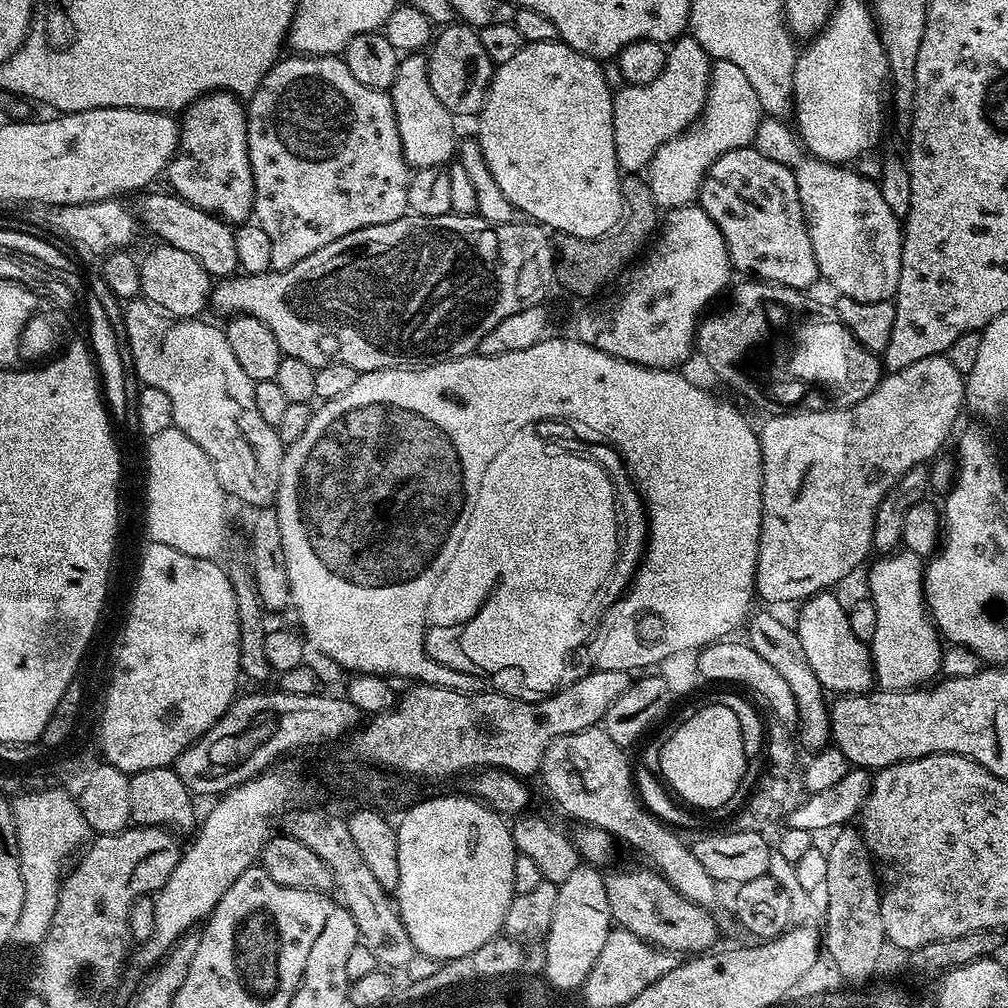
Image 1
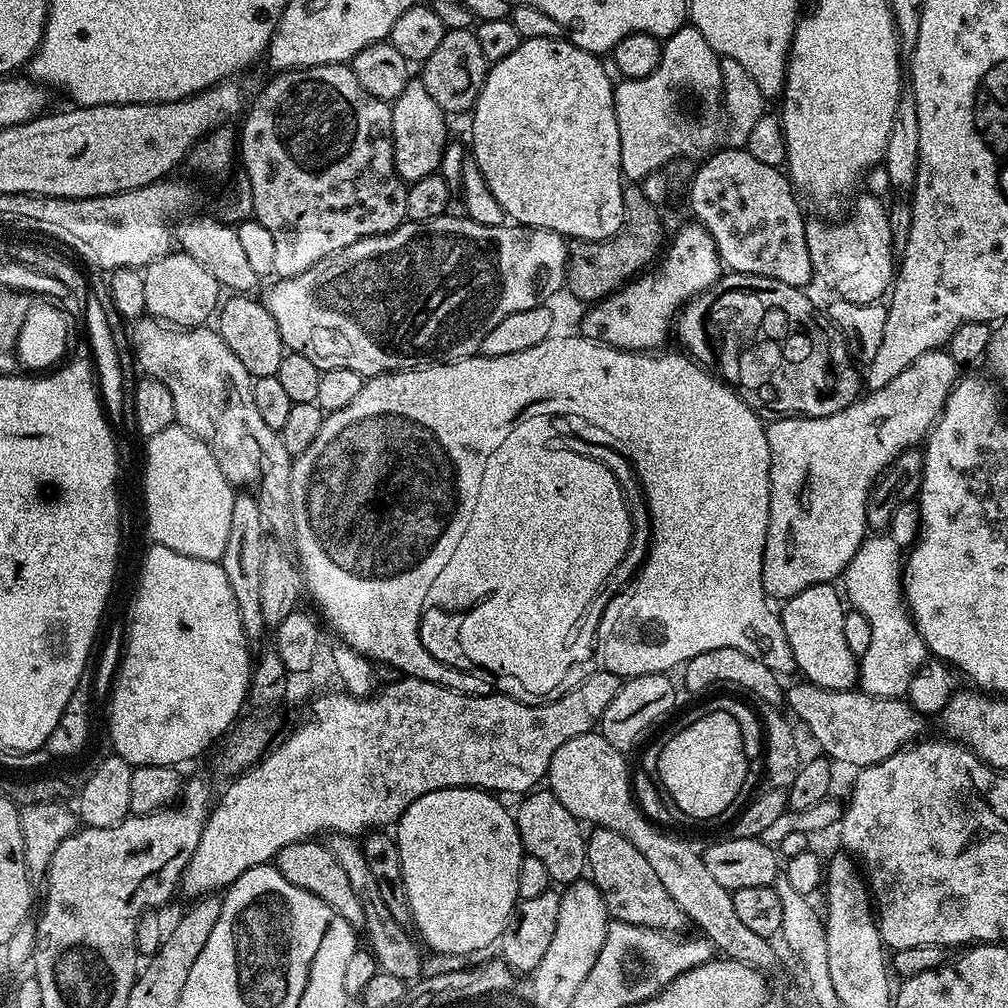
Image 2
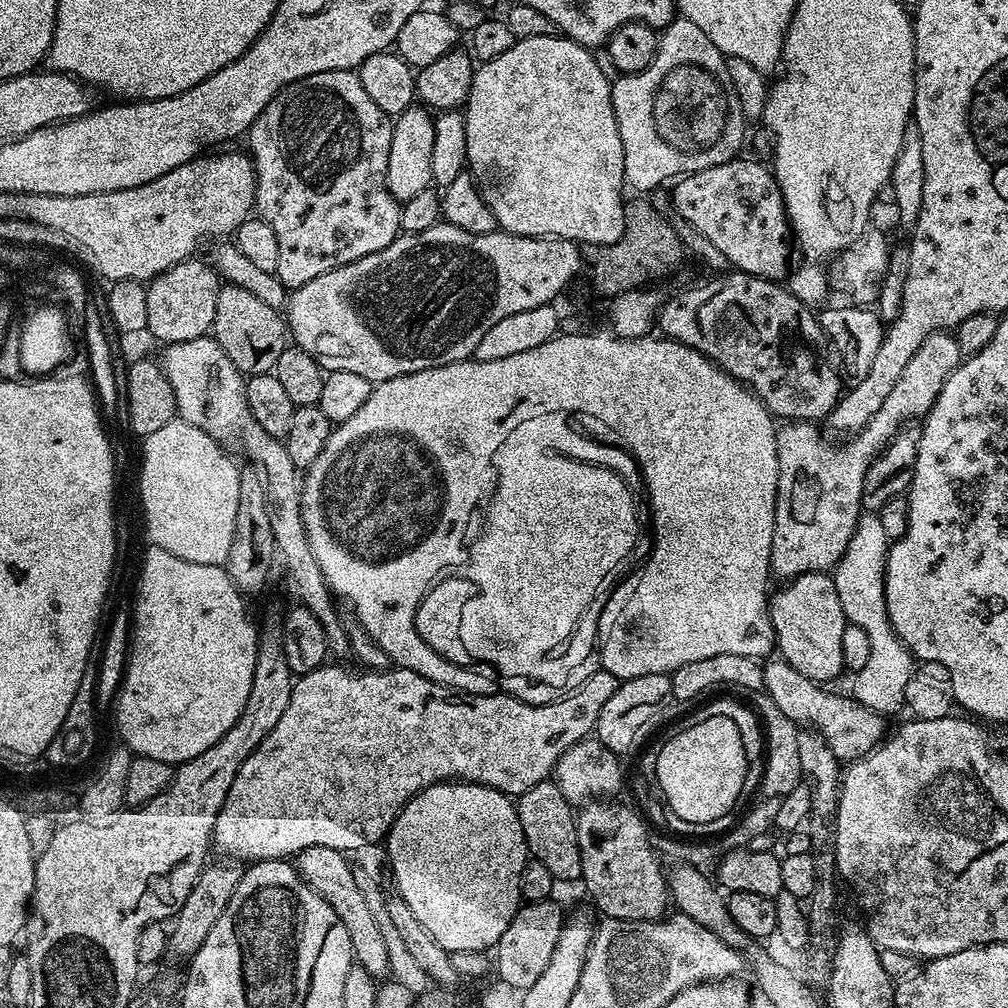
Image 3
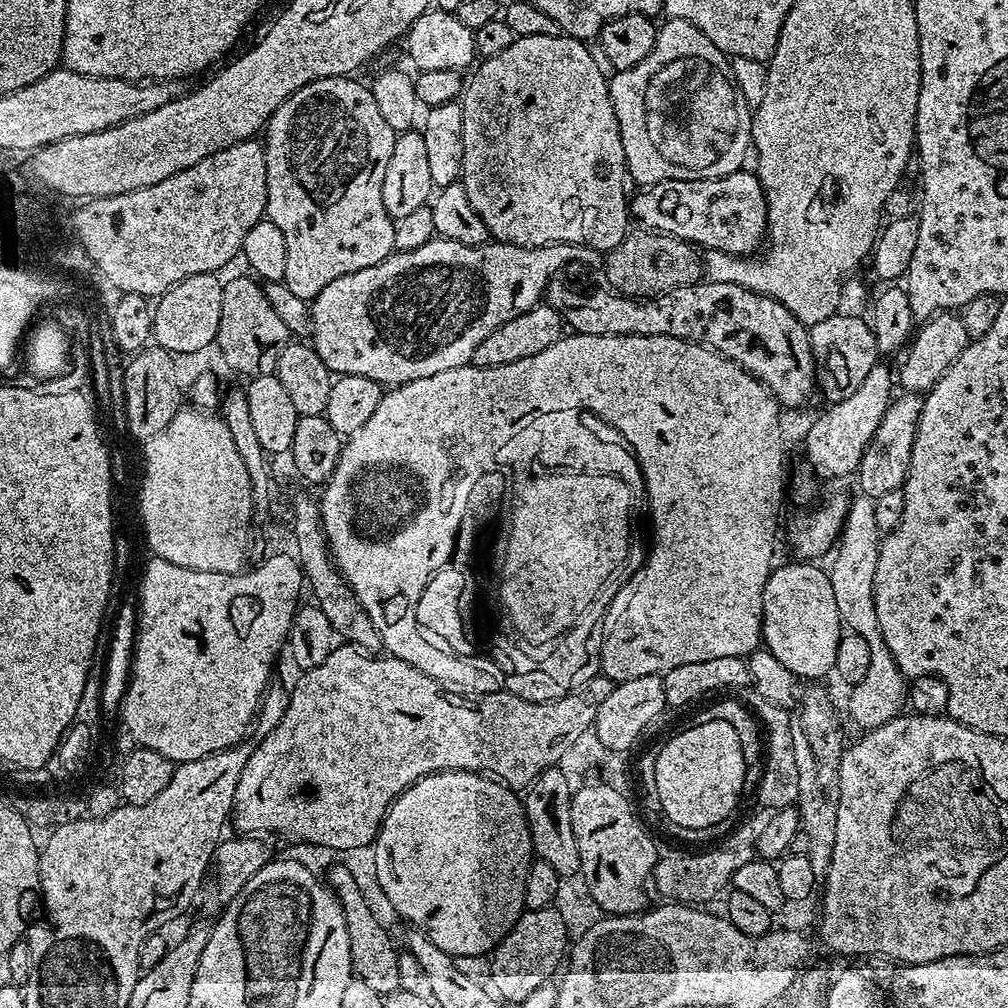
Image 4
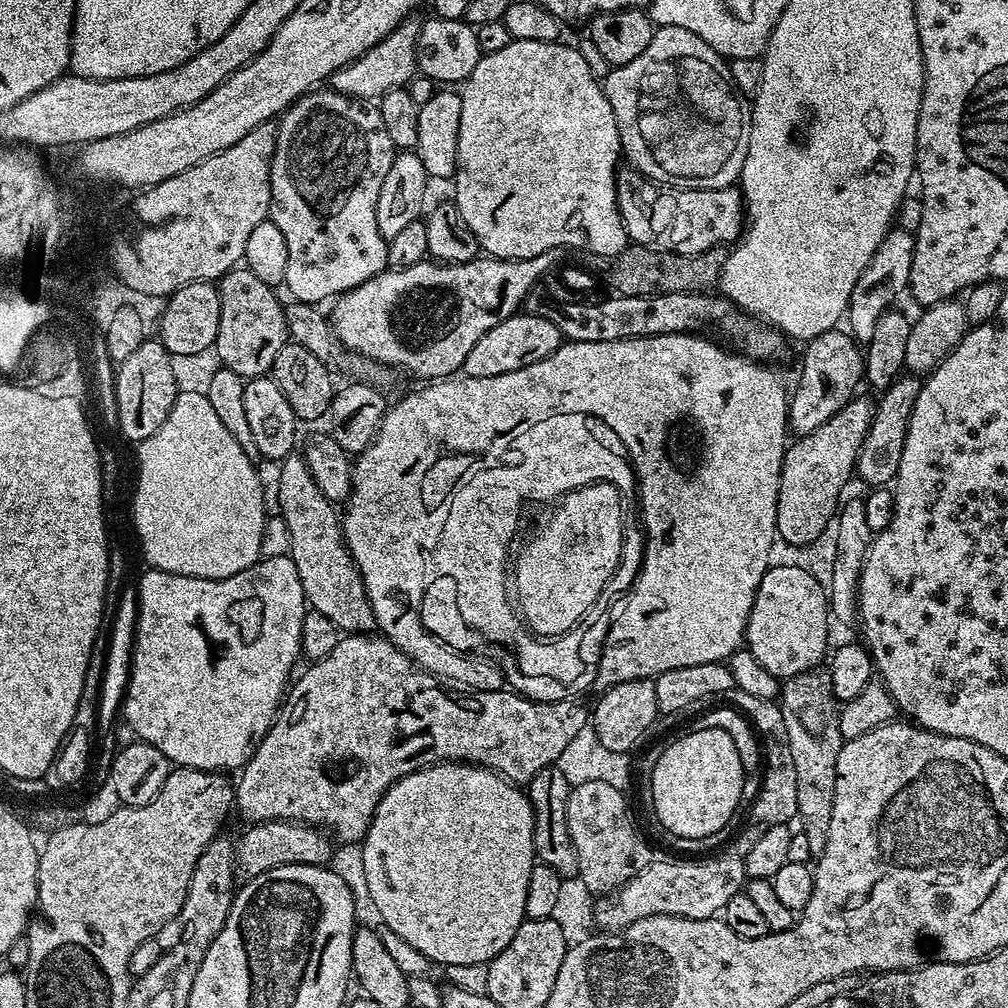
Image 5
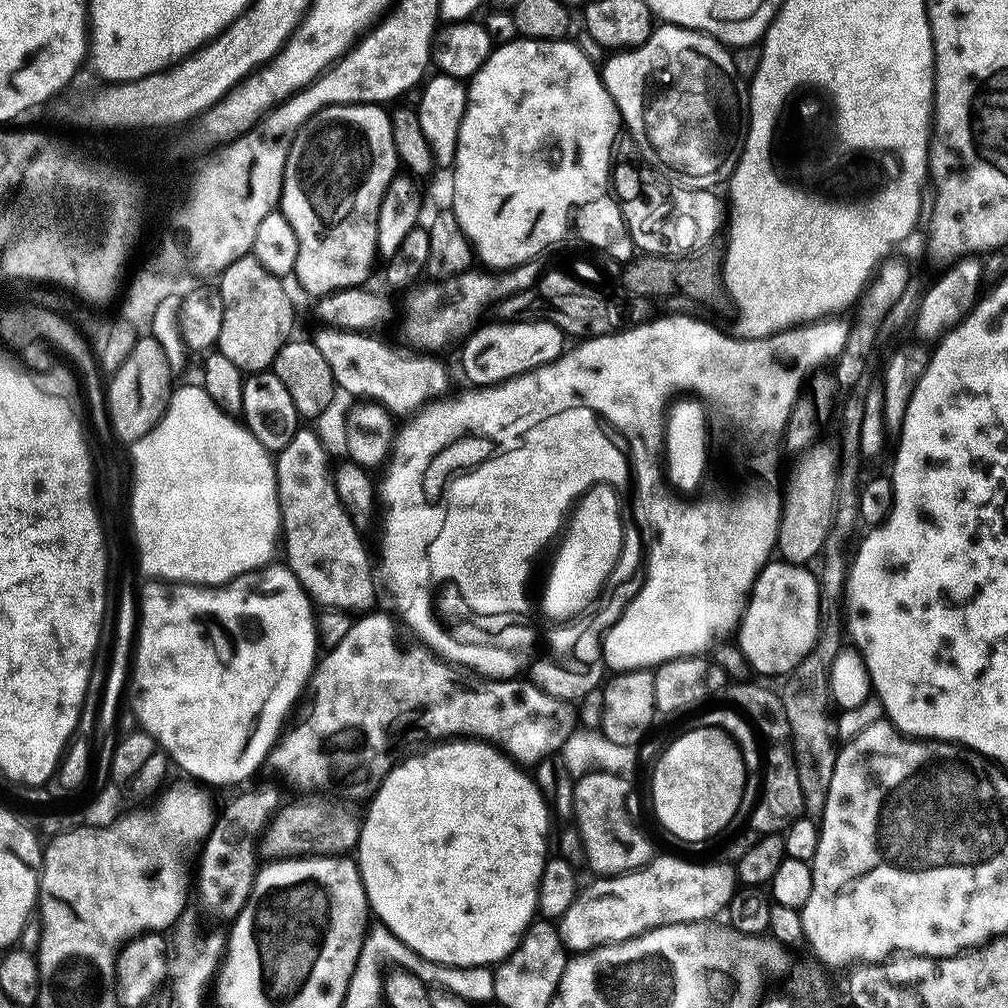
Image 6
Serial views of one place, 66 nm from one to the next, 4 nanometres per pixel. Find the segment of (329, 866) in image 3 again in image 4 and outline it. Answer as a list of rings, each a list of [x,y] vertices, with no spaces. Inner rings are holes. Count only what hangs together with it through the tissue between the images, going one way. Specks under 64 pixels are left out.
[[[336,864],[329,870],[328,876],[326,875],[326,883],[344,907],[344,917],[350,934],[350,958],[355,979],[366,982],[366,986],[382,994],[397,991],[400,988],[398,978],[400,952],[392,945],[392,940],[388,937],[383,922],[376,917],[375,910],[368,905],[368,900],[364,897],[355,874],[346,865]]]

